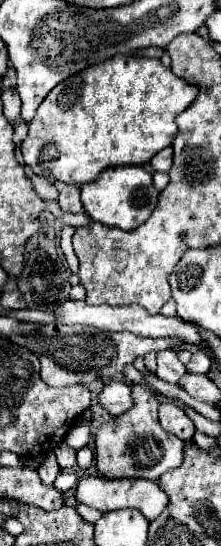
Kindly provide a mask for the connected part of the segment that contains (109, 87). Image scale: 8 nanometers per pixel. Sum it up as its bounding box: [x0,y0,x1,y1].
[22,55,200,185]

